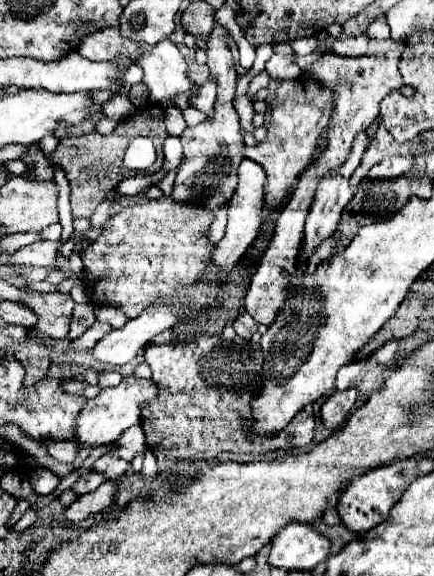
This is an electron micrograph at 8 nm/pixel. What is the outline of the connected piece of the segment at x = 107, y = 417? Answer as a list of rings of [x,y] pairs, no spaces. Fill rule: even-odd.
[[[133,375],[123,377],[121,385],[113,389],[101,389],[101,393],[95,399],[89,399],[85,407],[79,411],[75,433],[73,433],[73,441],[79,445],[79,451],[87,447],[103,447],[115,443],[123,435],[123,431],[141,423],[141,407],[151,399],[155,399],[155,395],[157,395],[155,383],[137,379]]]

